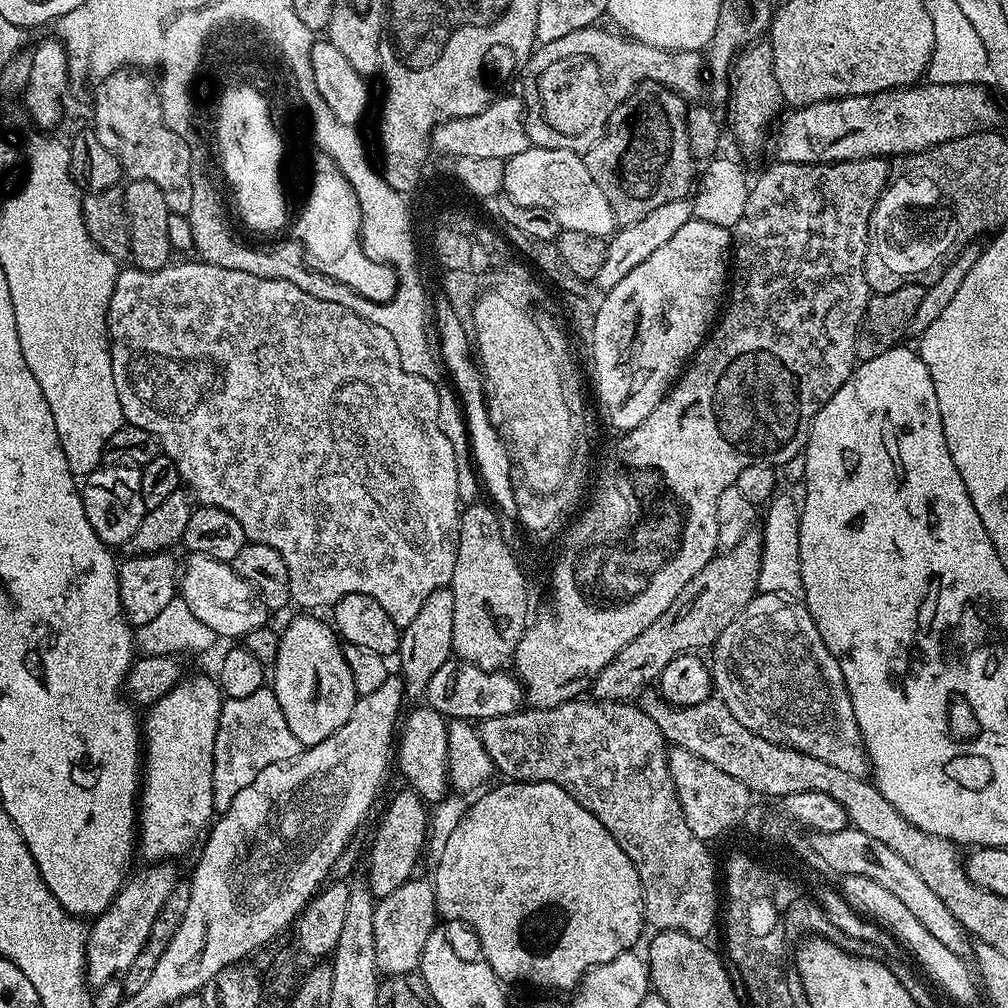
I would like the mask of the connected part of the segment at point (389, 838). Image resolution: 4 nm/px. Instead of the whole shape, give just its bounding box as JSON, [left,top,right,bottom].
[366,791,429,898]

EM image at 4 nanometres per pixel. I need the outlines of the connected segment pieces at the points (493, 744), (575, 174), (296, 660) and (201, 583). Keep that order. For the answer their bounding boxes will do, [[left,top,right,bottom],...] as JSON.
[[478,698,718,938],[503,146,618,238],[270,614,358,746],[178,552,270,638]]

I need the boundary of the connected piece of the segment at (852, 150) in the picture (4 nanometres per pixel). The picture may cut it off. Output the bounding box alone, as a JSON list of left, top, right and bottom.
[775,82,1000,164]

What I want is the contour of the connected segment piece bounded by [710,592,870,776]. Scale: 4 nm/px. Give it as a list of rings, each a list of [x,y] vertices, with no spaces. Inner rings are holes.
[[[760,592],[753,596],[752,601],[740,611],[738,618],[734,618],[734,622],[730,622],[730,626],[726,626],[726,630],[722,630],[722,634],[710,649],[710,655],[712,655],[712,660],[710,656],[710,671],[715,695],[728,707],[730,714],[734,714],[734,718],[738,718],[738,722],[742,722],[742,726],[746,726],[746,730],[775,744],[781,744],[783,748],[792,748],[796,752],[810,754],[810,758],[822,758],[822,762],[830,762],[830,766],[838,766],[838,770],[846,770],[846,774],[864,776],[870,768],[868,751],[864,748],[864,739],[858,730],[858,718],[854,718],[854,702],[850,702],[850,694],[846,690],[846,682],[842,678],[842,666],[838,662],[838,658],[834,658],[834,654],[830,654],[826,642],[822,642],[822,634],[818,634],[818,626],[807,608],[803,606],[795,608],[792,604],[795,603],[791,599],[775,596],[769,592]]]

